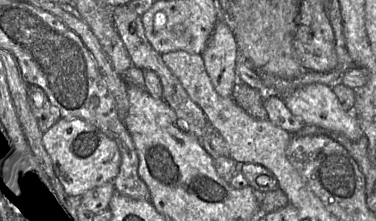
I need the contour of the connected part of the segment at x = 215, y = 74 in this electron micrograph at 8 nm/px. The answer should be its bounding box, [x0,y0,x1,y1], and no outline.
[201,20,240,97]

